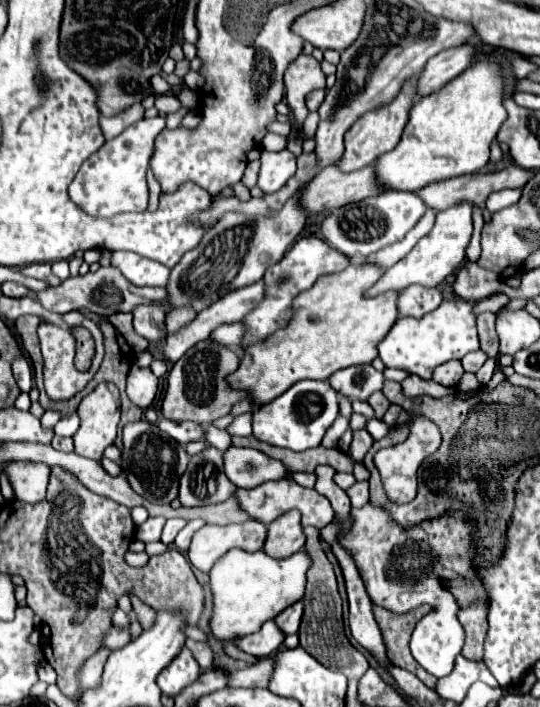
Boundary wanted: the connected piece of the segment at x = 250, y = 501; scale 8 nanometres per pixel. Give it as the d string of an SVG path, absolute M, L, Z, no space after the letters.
M280 479L280 481L268 481L268 483L262 483L260 487L254 487L254 489L236 489L232 493L232 497L238 501L240 509L246 511L250 517L262 521L262 523L272 523L276 517L280 517L282 513L290 511L290 509L300 509L302 513L302 525L314 525L318 529L326 527L332 519L334 519L334 511L332 511L332 505L330 501L316 493L316 489L306 489L306 487L300 487L298 483L294 483L292 479Z

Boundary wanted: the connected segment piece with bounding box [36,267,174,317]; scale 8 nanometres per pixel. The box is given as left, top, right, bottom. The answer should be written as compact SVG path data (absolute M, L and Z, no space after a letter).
M100 267L96 273L86 273L84 277L68 277L66 281L62 281L58 287L46 287L42 291L36 291L36 301L54 313L68 313L74 309L88 309L96 315L102 317L110 317L112 313L128 313L132 311L136 305L160 305L164 307L164 311L168 313L172 307L172 303L168 301L168 291L166 289L152 289L152 287L136 287L132 283L128 283L128 279L114 267Z

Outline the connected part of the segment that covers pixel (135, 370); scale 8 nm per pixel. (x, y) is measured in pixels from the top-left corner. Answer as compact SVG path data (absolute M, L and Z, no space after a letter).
M132 367L130 369L126 393L132 403L136 403L140 409L144 409L154 401L156 391L158 391L158 379L150 371L150 367Z

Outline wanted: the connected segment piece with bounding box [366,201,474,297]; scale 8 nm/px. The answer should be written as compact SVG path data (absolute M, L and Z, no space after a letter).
M460 201L458 205L454 205L452 209L446 209L446 211L440 211L436 215L436 223L432 227L432 231L422 237L416 247L404 257L400 259L392 269L388 269L380 281L368 289L368 297L372 295L380 295L380 293L386 293L386 291L392 291L392 289L406 289L408 285L440 285L448 275L452 275L464 261L466 261L466 247L470 243L470 237L472 237L472 209L474 205L468 203L468 201Z

